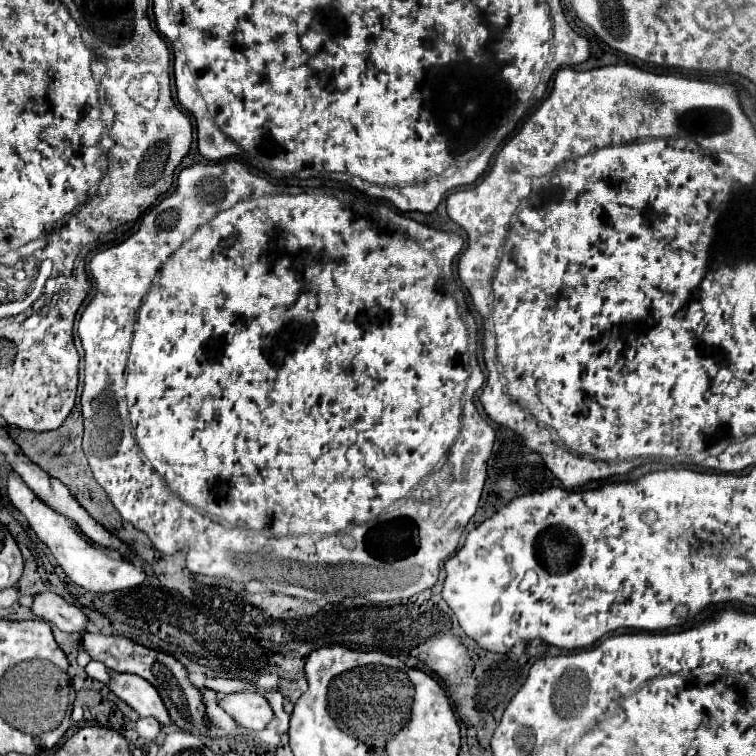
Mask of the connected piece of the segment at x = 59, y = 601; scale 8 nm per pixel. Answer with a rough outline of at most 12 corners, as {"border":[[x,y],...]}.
{"border":[[53,592],[33,596],[37,618],[69,634],[87,632],[91,620]]}

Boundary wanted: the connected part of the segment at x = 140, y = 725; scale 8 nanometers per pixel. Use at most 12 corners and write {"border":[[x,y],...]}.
{"border":[[139,718],[137,732],[145,740],[155,740],[161,732],[157,718]]}

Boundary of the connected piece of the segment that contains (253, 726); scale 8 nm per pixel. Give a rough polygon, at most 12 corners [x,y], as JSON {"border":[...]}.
{"border":[[259,692],[225,694],[221,708],[247,730],[263,730],[273,708]]}

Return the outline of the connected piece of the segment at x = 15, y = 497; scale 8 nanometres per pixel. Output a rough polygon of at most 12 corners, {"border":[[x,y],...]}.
{"border":[[7,472],[11,504],[79,586],[139,586],[139,564],[111,558]]}

